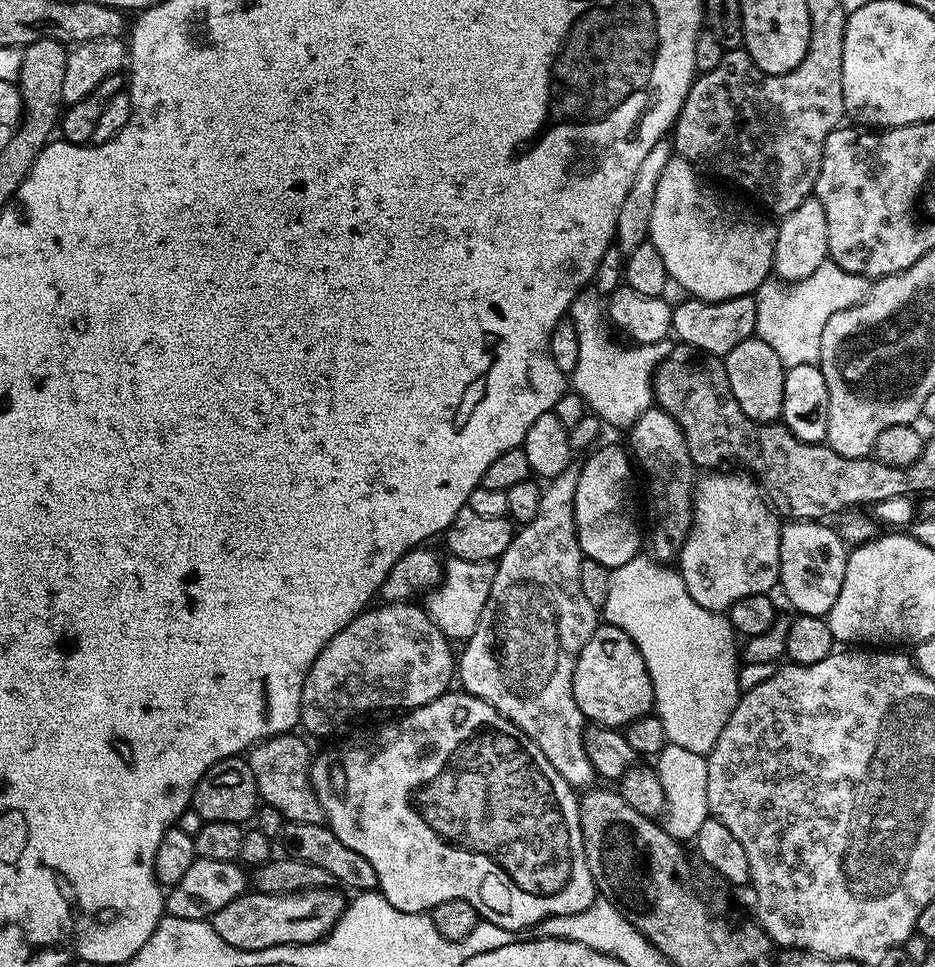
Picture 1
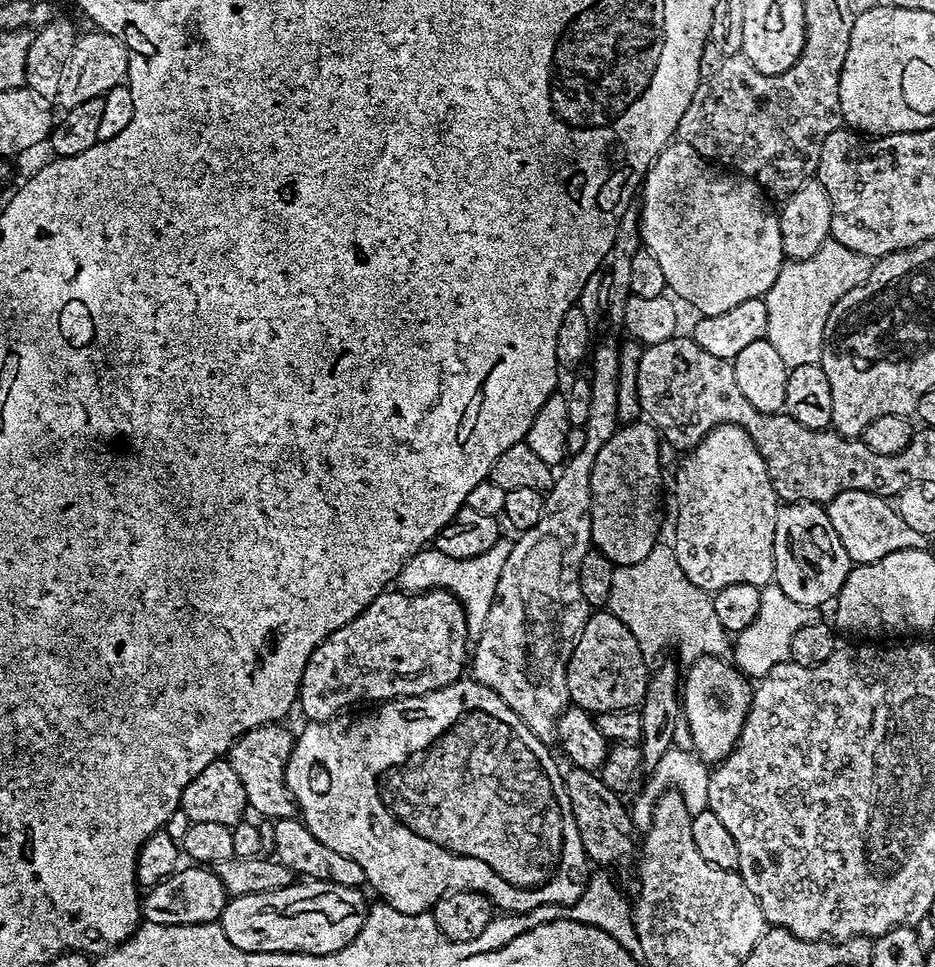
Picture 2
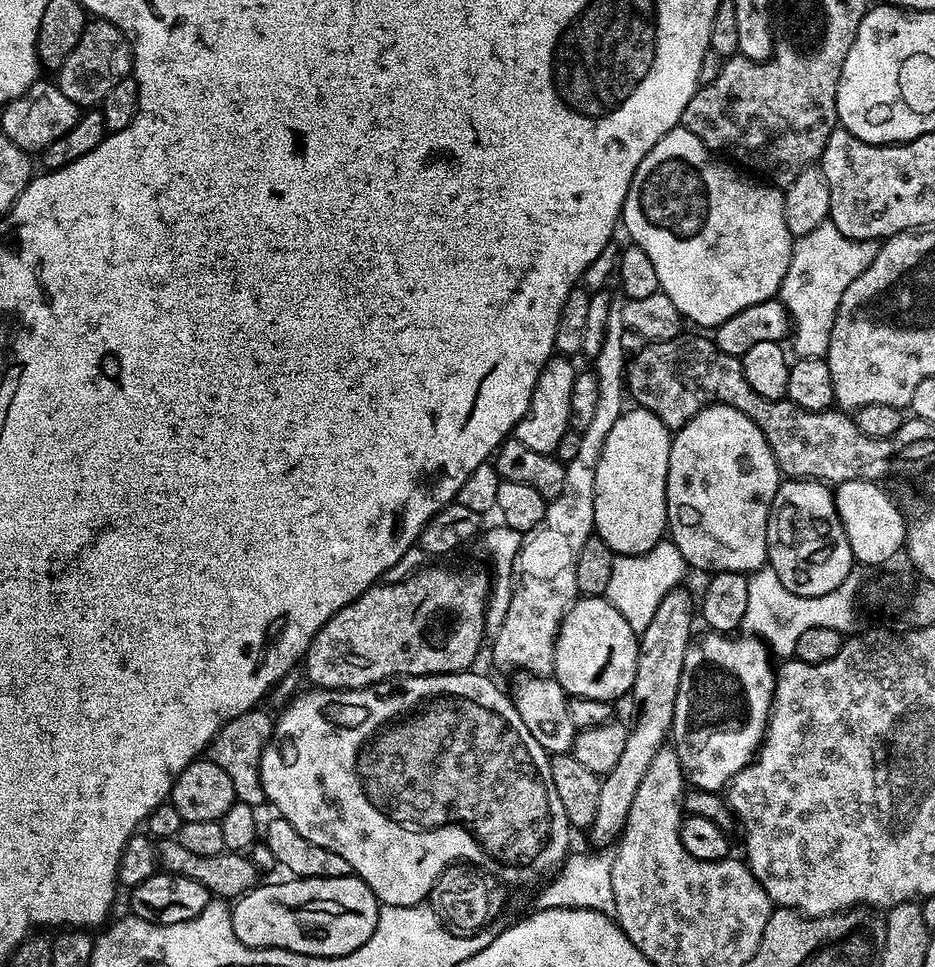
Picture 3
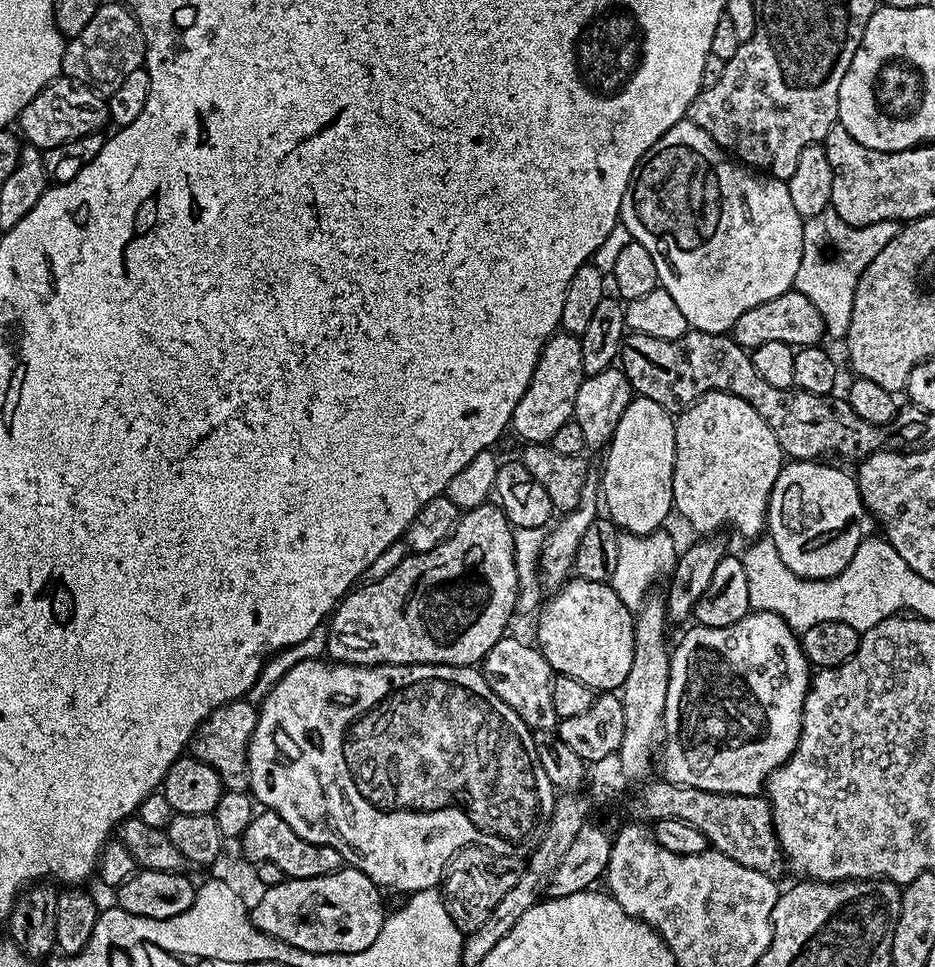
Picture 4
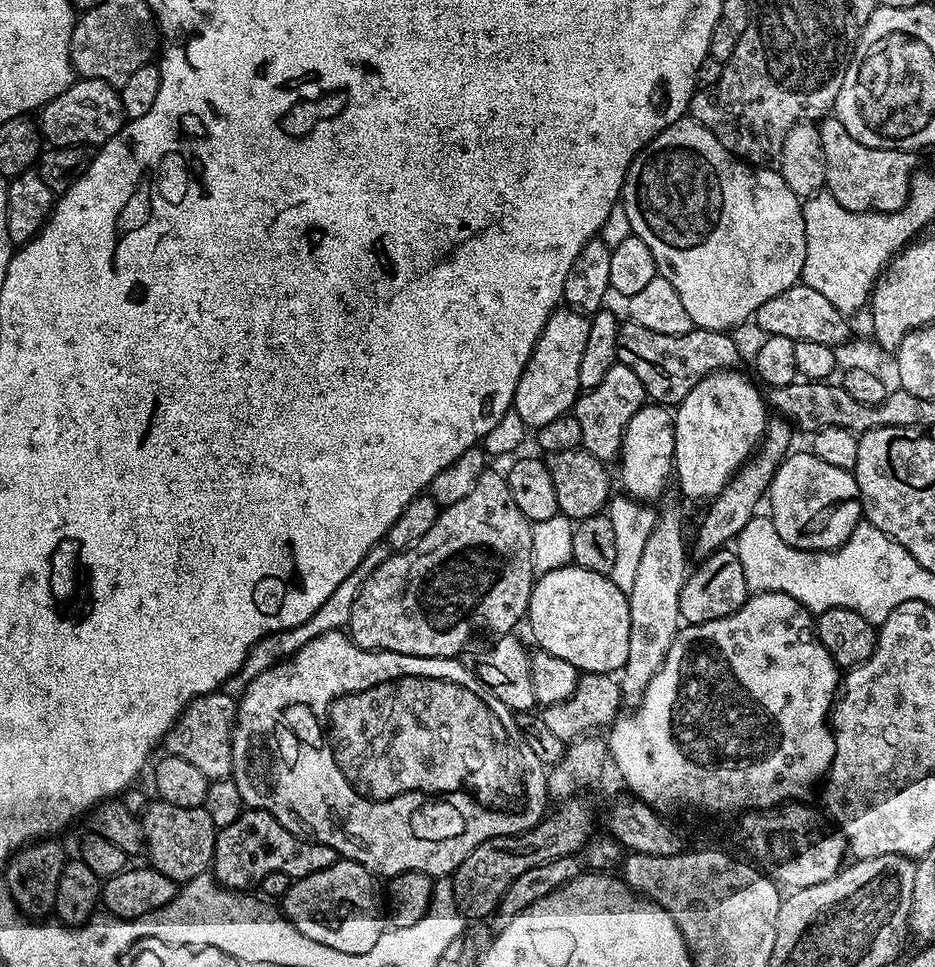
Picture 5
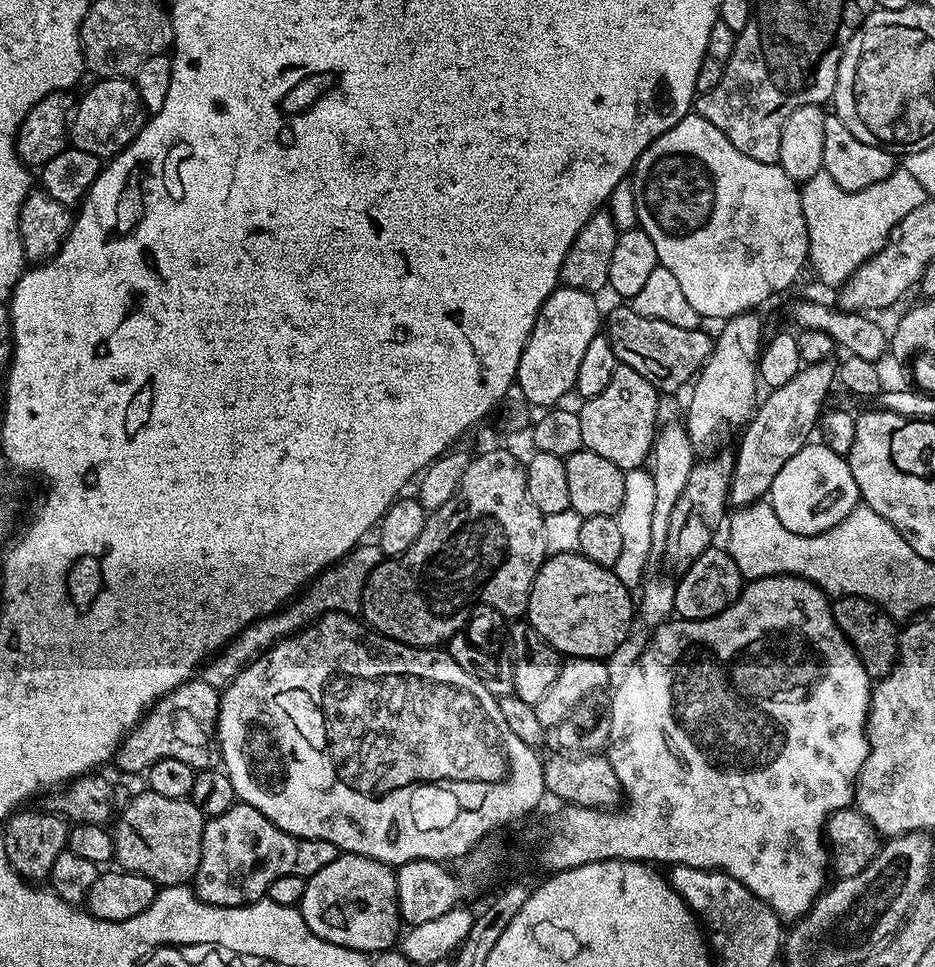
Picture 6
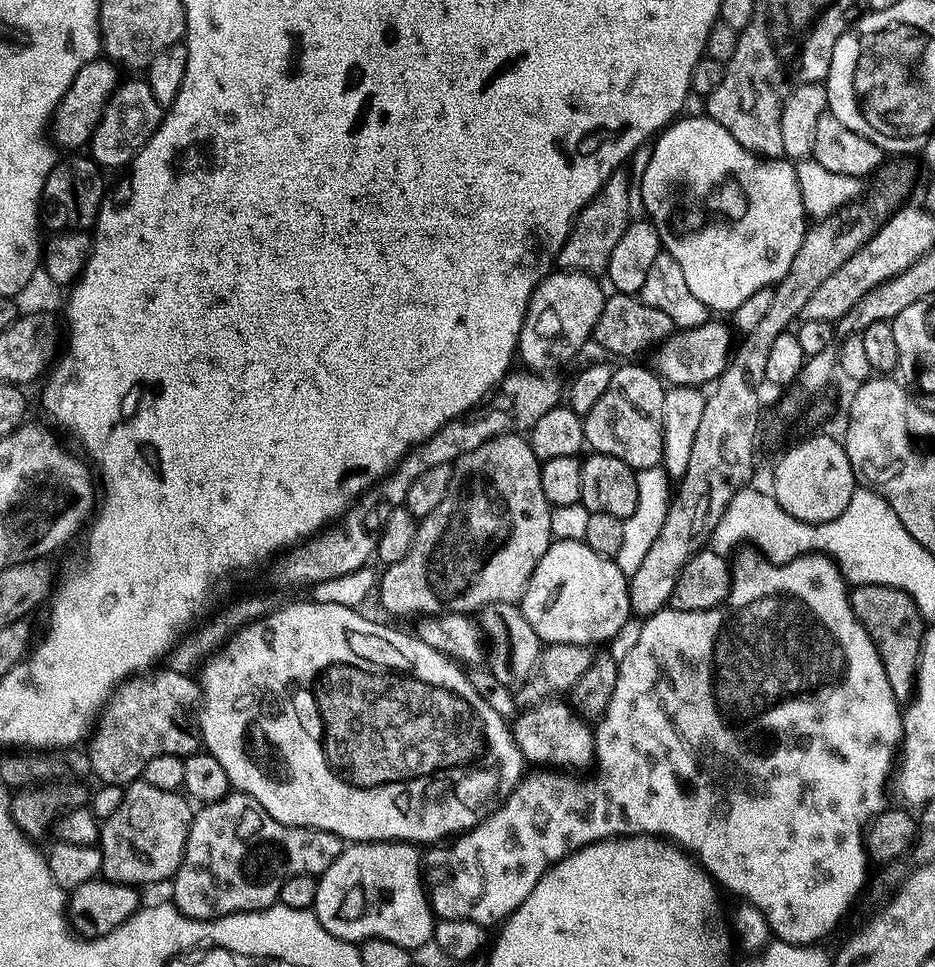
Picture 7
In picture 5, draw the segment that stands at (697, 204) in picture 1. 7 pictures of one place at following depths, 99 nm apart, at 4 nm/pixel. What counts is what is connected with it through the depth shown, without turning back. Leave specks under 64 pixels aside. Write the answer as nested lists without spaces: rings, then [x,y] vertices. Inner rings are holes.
[[[681,118],[671,124],[666,130],[662,130],[655,138],[632,160],[628,167],[628,173],[624,179],[622,189],[622,203],[626,210],[626,218],[630,218],[632,235],[642,238],[646,246],[650,246],[650,254],[654,254],[656,271],[682,298],[682,306],[686,306],[686,314],[690,314],[693,325],[697,328],[709,328],[715,332],[732,330],[735,324],[743,320],[751,321],[756,315],[758,306],[774,298],[774,294],[782,294],[791,284],[797,283],[804,275],[804,263],[806,262],[806,226],[804,225],[804,209],[801,197],[786,186],[786,182],[780,177],[779,171],[772,168],[753,166],[735,156],[718,142],[718,138],[706,126],[702,126],[691,118]]]

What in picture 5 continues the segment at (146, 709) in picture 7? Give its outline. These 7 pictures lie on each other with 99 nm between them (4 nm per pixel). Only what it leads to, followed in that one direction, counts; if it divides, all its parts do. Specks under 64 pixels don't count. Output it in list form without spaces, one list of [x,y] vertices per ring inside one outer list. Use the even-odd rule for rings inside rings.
[[[223,690],[194,698],[162,741],[167,755],[183,758],[206,774],[208,781],[227,780],[232,774],[232,729],[236,726],[237,701]]]

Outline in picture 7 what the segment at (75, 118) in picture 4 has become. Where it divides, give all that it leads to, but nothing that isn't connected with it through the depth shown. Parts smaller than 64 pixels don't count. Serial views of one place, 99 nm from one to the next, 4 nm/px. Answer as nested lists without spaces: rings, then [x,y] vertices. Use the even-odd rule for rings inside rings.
[[[147,79],[128,80],[125,84],[123,81],[106,102],[106,110],[102,110],[102,118],[92,135],[90,141],[92,159],[104,170],[127,169],[142,150],[142,146],[146,146],[148,139],[158,130],[164,114],[165,109],[158,102],[158,98],[154,98],[154,90],[150,90]]]

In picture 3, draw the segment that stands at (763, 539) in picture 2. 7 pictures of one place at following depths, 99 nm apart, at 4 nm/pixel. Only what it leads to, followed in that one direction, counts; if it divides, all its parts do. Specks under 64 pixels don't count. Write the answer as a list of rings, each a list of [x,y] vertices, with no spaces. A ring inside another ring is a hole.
[[[712,404],[709,408],[703,408],[694,418],[690,418],[681,427],[675,429],[672,445],[670,446],[670,466],[666,474],[666,506],[668,507],[668,532],[672,543],[678,546],[685,565],[689,569],[701,568],[707,574],[718,572],[743,572],[751,574],[768,564],[768,515],[770,506],[774,502],[774,494],[778,490],[782,479],[782,473],[762,430],[742,410],[738,410],[729,404]]]

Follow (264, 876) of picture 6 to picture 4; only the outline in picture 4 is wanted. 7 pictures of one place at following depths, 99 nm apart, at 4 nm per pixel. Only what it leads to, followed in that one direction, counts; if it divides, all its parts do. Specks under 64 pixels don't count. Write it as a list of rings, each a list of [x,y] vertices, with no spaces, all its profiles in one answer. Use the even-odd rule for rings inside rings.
[[[264,810],[261,813],[261,816],[260,813],[253,815],[252,821],[246,826],[244,835],[238,840],[245,858],[253,860],[253,865],[273,863],[274,866],[278,866],[278,869],[284,872],[285,877],[293,880],[318,878],[331,872],[340,871],[342,861],[338,850],[334,850],[325,844],[306,842],[306,838],[302,838],[290,830],[288,823],[277,812]]]

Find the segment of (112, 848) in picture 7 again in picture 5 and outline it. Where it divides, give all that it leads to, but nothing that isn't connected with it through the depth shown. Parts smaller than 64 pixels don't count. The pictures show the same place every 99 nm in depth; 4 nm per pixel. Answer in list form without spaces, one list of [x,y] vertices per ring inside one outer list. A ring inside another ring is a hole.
[[[153,799],[142,813],[142,827],[147,863],[166,874],[166,878],[187,882],[205,875],[211,869],[218,829],[214,822],[210,822],[210,814],[206,814],[202,806],[170,806],[170,802]]]

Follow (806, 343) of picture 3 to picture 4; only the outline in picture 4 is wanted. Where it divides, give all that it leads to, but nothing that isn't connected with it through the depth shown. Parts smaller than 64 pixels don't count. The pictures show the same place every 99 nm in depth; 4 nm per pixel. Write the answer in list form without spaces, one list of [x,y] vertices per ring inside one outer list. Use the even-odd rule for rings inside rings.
[[[830,206],[824,211],[807,217],[802,234],[802,262],[798,262],[798,274],[795,291],[806,294],[810,302],[819,310],[829,337],[847,337],[848,327],[854,310],[854,294],[860,281],[860,275],[882,254],[882,250],[896,237],[897,221],[874,222],[870,226],[855,228],[842,218]]]

